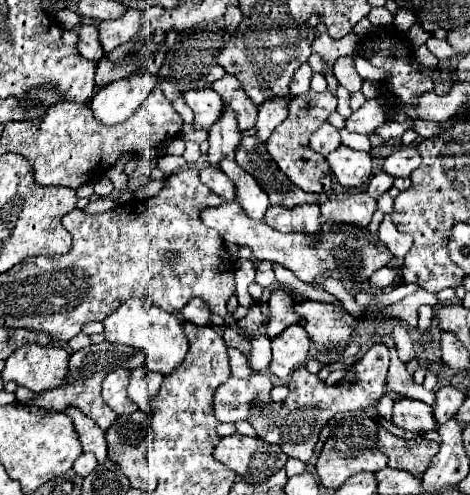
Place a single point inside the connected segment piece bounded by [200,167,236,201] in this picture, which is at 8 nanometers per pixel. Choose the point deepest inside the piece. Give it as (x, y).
(214, 178)

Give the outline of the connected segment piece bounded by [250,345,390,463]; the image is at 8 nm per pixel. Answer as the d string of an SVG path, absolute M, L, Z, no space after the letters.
M374 345L360 359L360 367L358 365L352 367L352 375L360 375L360 381L346 383L340 387L334 387L334 385L326 387L322 381L318 381L316 375L308 373L306 367L298 367L290 377L288 397L280 403L270 403L270 407L266 407L266 411L262 411L262 415L258 415L258 419L250 419L250 425L254 427L256 437L264 439L266 443L280 445L288 457L294 457L294 459L300 459L302 463L308 463L308 459L312 457L314 445L318 441L318 433L330 417L334 417L336 413L344 413L344 411L372 407L374 401L378 401L384 395L388 365L390 365L388 347Z

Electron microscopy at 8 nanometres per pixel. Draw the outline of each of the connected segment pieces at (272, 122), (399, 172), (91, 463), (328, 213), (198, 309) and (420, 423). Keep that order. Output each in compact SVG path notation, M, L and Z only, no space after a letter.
M270 99L270 103L262 103L260 111L258 111L258 139L266 141L270 137L270 133L286 119L288 115L288 103L284 99Z
M406 147L406 149L398 149L390 157L386 157L382 163L382 169L394 177L410 177L410 173L414 169L418 169L420 163L422 163L422 159L418 155L418 149Z
M82 453L82 455L76 459L76 463L74 463L74 471L76 471L78 475L86 477L96 465L98 465L98 463L96 463L96 457L94 457L94 455L90 455L90 453Z
M358 191L356 195L348 195L344 199L328 199L320 205L322 217L338 219L346 223L354 223L360 227L368 227L374 211L376 211L376 199L370 199L364 191Z
M192 299L184 309L182 317L186 321L192 321L194 325L212 325L212 311L206 307L206 301L202 299Z
M396 399L394 401L394 409L392 409L392 423L402 427L402 429L424 429L424 431L432 431L438 427L438 423L434 421L432 415L432 407L416 401L416 399Z

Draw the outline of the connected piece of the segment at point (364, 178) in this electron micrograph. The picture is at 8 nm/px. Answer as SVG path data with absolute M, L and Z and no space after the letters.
M342 145L336 151L332 151L326 159L332 167L332 173L334 173L336 181L346 189L362 187L372 177L372 157L370 157L370 153L354 151L354 149Z

